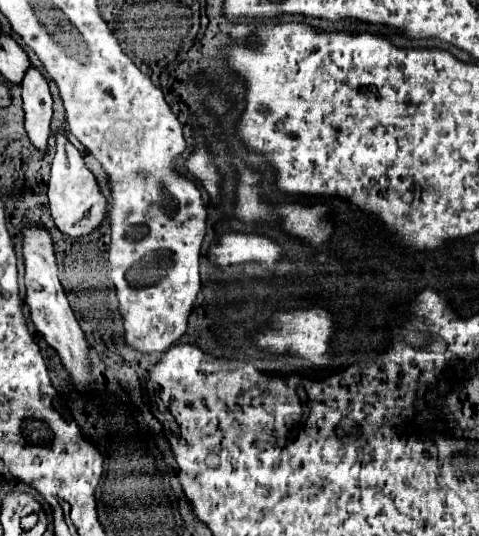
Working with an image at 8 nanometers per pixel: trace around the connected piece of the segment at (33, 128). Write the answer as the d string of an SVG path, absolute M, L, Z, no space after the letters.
M30 66L22 80L22 100L24 100L24 128L32 146L48 154L50 120L52 120L52 96L46 78Z

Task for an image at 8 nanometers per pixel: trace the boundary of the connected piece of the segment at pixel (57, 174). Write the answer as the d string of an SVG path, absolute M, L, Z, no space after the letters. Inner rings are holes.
M58 136L56 140L56 156L52 162L52 176L48 182L48 200L58 230L68 238L84 238L88 234L94 234L102 228L106 220L106 198L94 174L86 168L80 152L66 140L66 136Z

